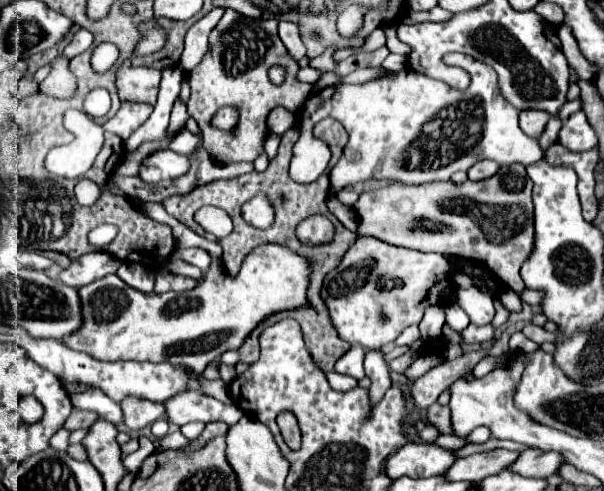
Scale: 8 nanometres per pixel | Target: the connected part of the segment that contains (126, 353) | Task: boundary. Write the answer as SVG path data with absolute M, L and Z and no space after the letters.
M174 217L167 225L171 227L177 244L207 250L212 259L207 276L189 292L145 294L127 286L115 274L79 288L83 324L65 338L65 344L71 350L109 362L145 360L155 364L185 364L201 374L211 358L219 358L223 352L239 348L263 318L307 302L309 262L289 252L285 246L265 244L253 250L245 258L237 278L231 278L221 264L222 248L218 242L196 235Z

